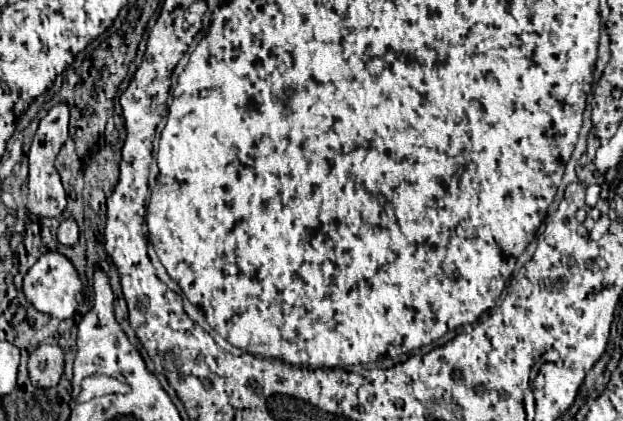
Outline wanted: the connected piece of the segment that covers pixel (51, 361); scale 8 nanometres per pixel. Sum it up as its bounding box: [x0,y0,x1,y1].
[28,344,64,388]

